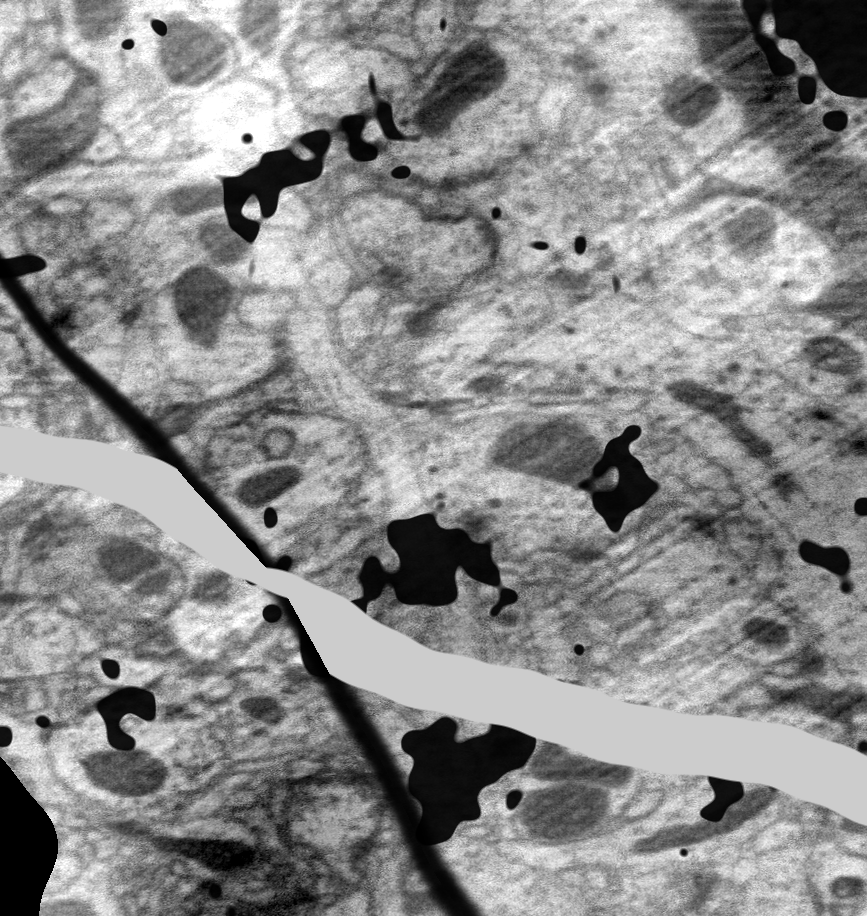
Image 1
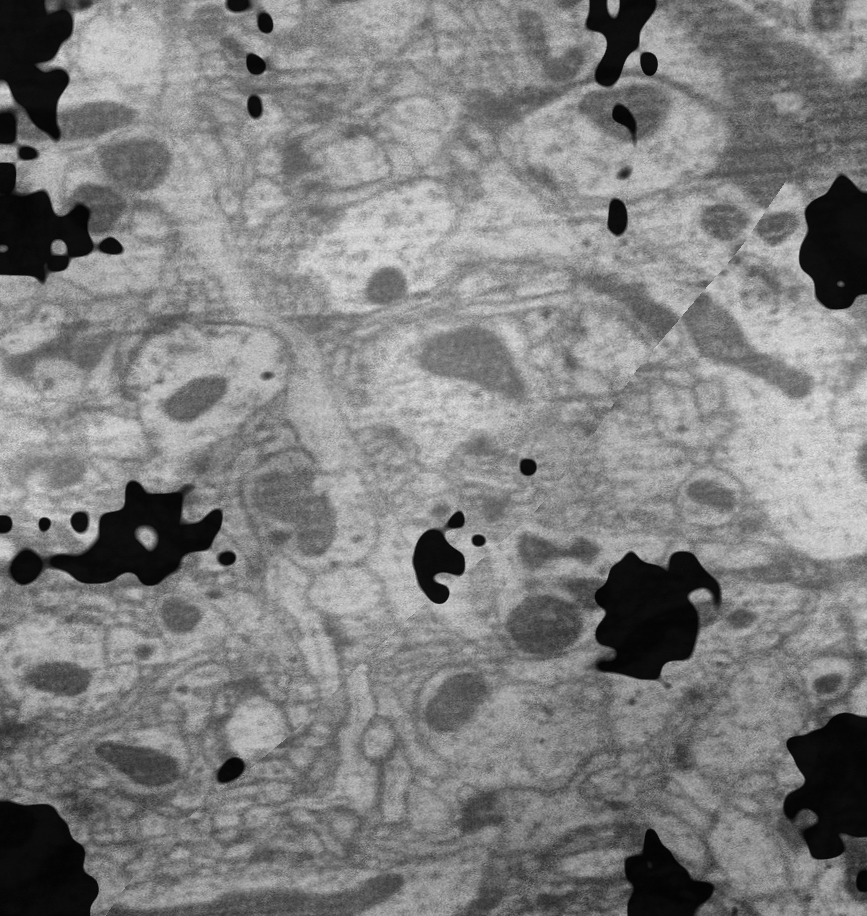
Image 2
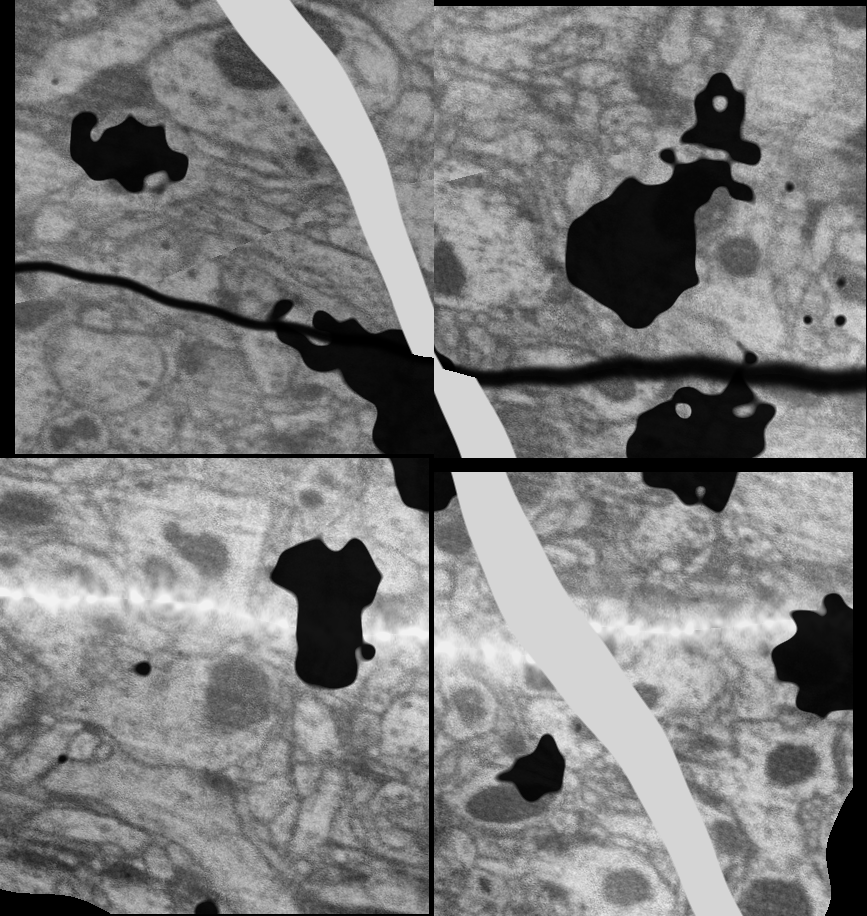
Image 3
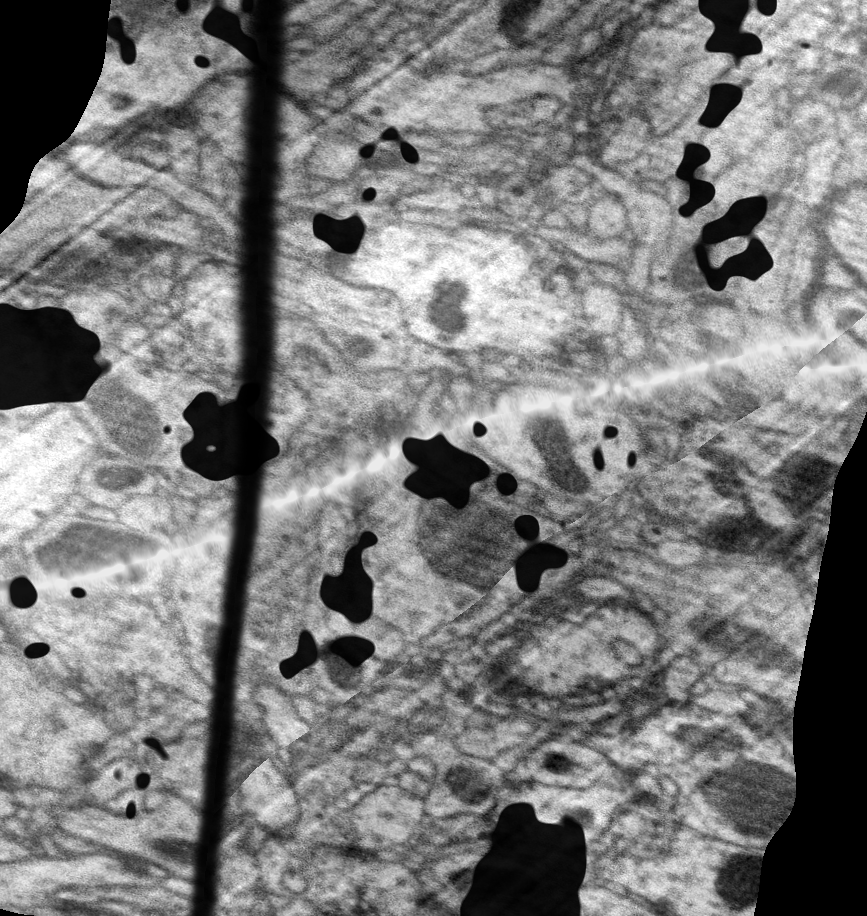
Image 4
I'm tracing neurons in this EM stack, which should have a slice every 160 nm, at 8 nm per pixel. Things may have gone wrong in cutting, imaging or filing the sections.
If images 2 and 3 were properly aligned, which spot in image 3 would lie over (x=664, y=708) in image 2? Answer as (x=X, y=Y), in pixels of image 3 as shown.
(x=43, y=659)

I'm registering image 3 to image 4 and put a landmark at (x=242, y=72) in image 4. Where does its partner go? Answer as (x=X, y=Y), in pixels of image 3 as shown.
(x=188, y=34)

